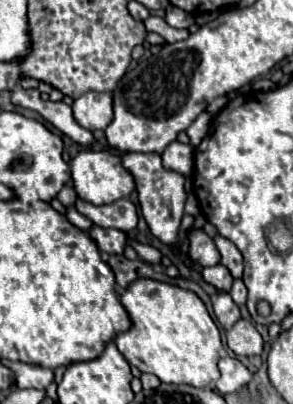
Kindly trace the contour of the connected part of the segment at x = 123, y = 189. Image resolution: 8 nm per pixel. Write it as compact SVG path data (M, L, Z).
M111 150L79 152L71 162L71 172L73 172L73 184L75 184L79 198L83 198L91 204L111 204L119 198L127 198L135 190L133 174L123 166L121 158Z

